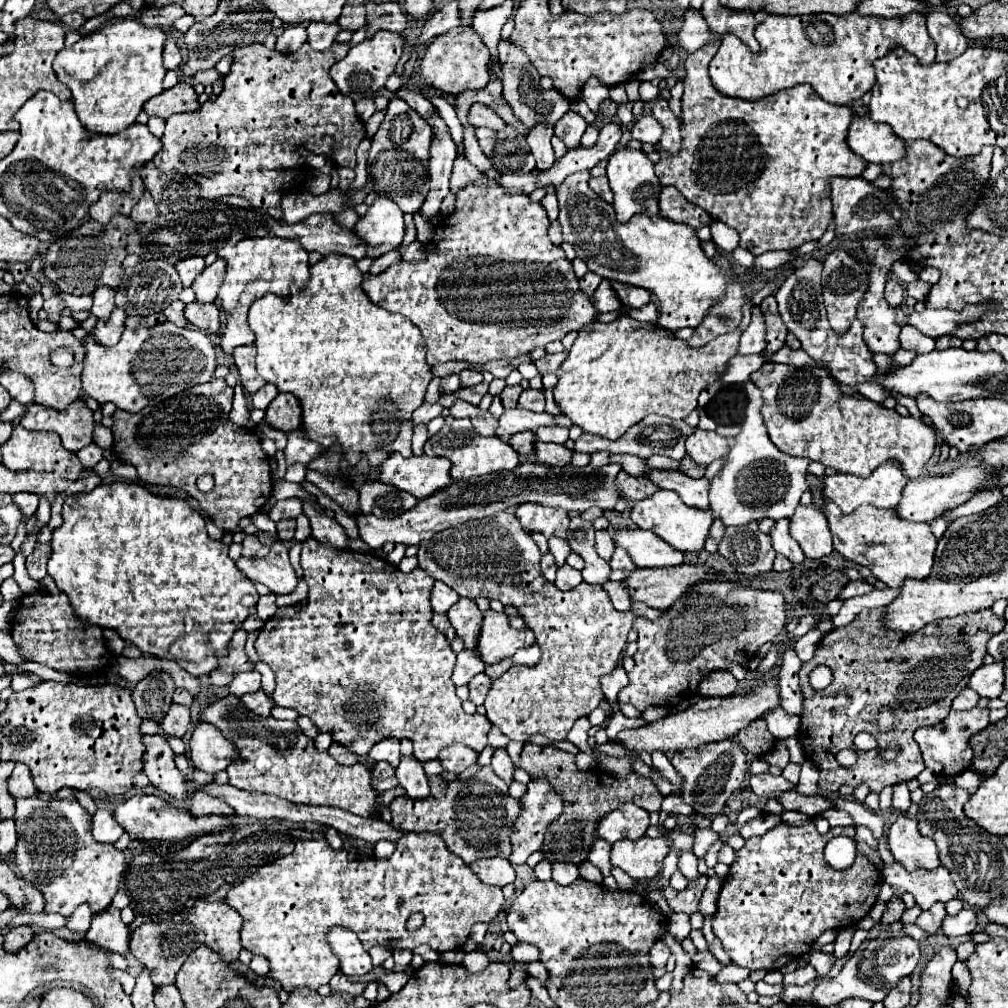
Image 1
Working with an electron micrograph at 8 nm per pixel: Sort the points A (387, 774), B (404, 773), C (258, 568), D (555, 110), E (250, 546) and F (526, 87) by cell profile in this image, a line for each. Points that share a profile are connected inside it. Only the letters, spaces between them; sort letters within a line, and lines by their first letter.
A
B
C
D F
E

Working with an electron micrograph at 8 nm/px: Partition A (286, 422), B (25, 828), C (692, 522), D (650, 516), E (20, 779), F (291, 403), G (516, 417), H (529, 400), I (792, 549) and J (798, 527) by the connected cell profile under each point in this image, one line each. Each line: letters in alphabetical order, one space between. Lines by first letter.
A F
B
C D
E
G
H
I
J

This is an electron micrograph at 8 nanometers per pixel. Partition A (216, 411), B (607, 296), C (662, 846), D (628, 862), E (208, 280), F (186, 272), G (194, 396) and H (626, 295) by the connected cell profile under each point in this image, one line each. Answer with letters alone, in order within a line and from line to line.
A G
B
C D
E
F
H

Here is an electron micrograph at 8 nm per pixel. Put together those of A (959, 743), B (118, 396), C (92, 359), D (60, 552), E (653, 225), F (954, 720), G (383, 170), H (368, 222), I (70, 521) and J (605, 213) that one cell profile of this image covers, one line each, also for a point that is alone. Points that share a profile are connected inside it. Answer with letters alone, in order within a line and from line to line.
A F
B C
D I
E J
G
H

